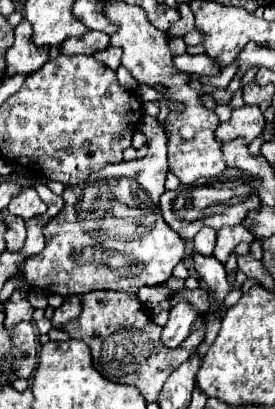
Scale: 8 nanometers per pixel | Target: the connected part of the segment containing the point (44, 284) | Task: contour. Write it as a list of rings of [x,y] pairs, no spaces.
[[[59,212],[49,220],[43,234],[45,250],[25,262],[25,278],[31,286],[43,288],[47,294],[59,294],[63,298],[73,294],[81,296],[91,290],[117,290],[137,294],[141,286],[163,284],[167,282],[167,278],[171,278],[173,268],[183,260],[185,250],[181,236],[173,232],[163,218],[159,218],[159,226],[153,226],[147,236],[135,240],[115,240],[93,238],[87,232],[79,232],[77,214],[69,214],[65,220],[61,220]]]

